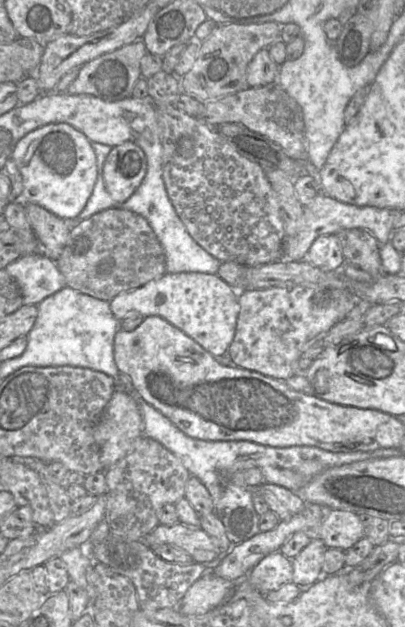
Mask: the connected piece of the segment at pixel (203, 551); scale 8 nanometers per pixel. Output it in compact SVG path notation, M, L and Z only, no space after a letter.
M181 522L172 525L159 524L141 541L148 546L170 544L188 552L194 562L209 563L226 554L223 544L208 535L200 526L188 526Z

